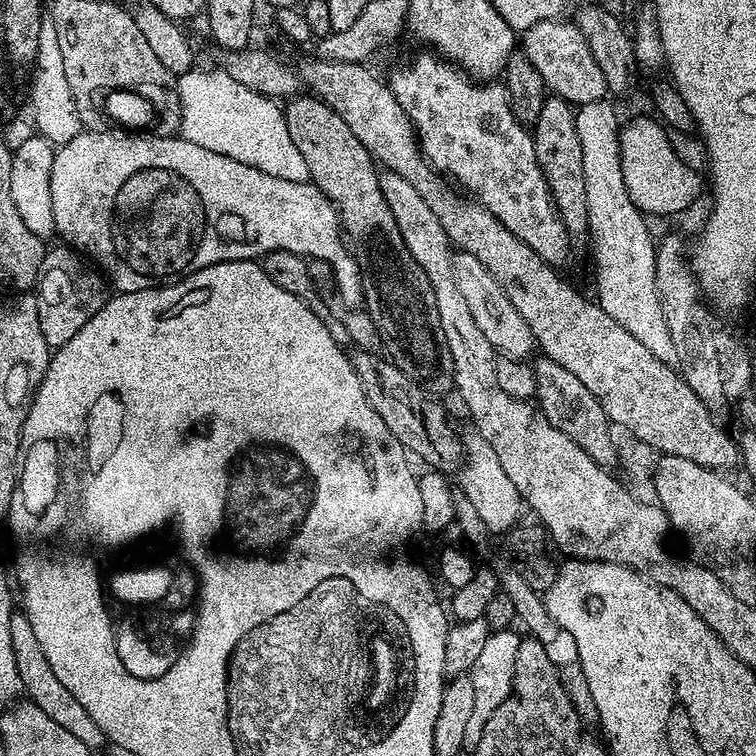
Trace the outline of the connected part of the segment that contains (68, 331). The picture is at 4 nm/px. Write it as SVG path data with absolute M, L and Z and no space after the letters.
M49 247L45 251L40 278L34 289L38 302L38 322L42 322L42 338L46 338L52 350L70 342L70 338L74 338L74 334L78 334L78 330L82 330L82 326L86 326L86 322L90 322L90 318L102 310L106 299L105 277L99 271L91 272L87 268L89 265L71 247L63 247Z

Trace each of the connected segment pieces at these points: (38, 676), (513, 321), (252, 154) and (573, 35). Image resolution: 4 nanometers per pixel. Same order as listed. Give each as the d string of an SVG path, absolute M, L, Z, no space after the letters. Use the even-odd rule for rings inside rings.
M13 611L10 618L10 644L14 646L14 666L18 666L21 689L25 693L28 691L27 699L37 704L47 716L54 718L54 722L58 722L64 730L70 730L70 734L74 734L78 742L86 742L86 746L100 750L106 744L104 731L100 729L98 722L94 722L94 718L90 718L90 714L86 714L86 710L82 710L82 702L78 702L78 698L74 698L74 694L70 694L70 690L66 690L66 686L58 682L58 674L54 674L46 654L42 654L42 646L23 611Z
M463 250L453 251L452 269L454 286L458 286L462 299L466 301L470 314L474 317L474 322L478 322L482 334L486 334L490 346L494 346L500 356L508 356L511 360L527 361L532 348L534 350L532 331L530 326L526 326L526 318L522 318L522 314L514 310L514 302L510 302L506 290L498 286L494 274L490 274L490 270L486 270L486 266L482 266L482 262L474 258L474 254Z
M227 70L220 72L185 72L175 81L174 87L180 99L179 135L185 140L194 142L194 146L202 146L206 150L214 150L214 154L222 154L234 162L242 162L246 166L254 166L266 174L274 174L274 178L286 178L299 184L309 183L308 167L298 146L294 146L294 138L290 138L290 130L284 121L284 108L275 99L262 95L261 92L242 86L242 82L234 82Z
M564 18L534 22L534 26L522 34L522 51L534 64L534 70L542 74L545 89L551 90L569 104L579 106L598 102L609 95L606 78L598 62L594 62L594 54L590 54L590 46L575 23Z

